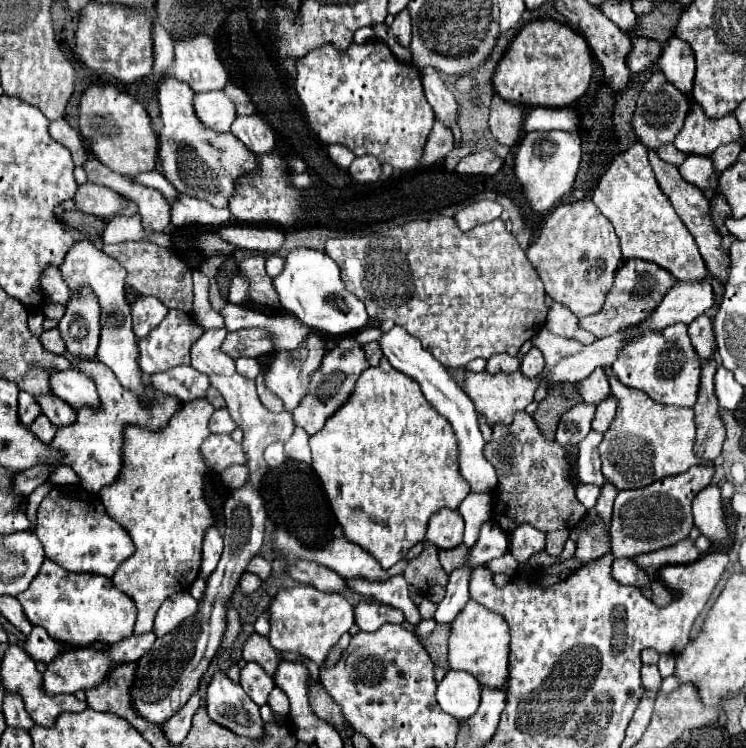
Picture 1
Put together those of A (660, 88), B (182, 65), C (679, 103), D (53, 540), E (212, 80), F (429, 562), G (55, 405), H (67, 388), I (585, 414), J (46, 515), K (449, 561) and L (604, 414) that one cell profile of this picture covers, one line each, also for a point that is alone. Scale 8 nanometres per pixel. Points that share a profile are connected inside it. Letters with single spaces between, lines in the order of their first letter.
A C
B E
D J
F
G
H
I
K
L

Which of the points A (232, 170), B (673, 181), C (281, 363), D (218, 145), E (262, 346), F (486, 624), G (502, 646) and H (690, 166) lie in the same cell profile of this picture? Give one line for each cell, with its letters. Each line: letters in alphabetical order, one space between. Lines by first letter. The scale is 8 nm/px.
A D
B
C
E
F G
H

